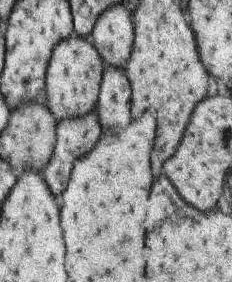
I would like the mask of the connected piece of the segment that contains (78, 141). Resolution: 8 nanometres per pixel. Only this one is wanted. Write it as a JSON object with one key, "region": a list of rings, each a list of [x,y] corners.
{"region":[[[96,112],[78,118],[65,118],[56,124],[56,142],[43,169],[43,181],[53,197],[61,195],[67,185],[71,163],[79,159],[83,153],[95,147],[101,129]]]}

